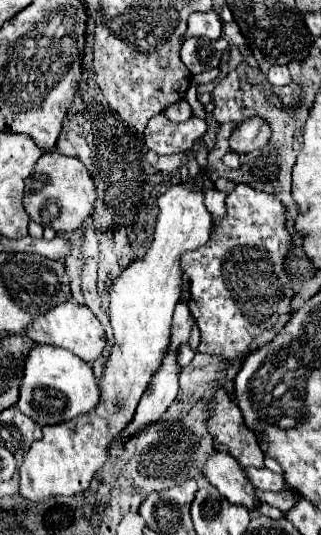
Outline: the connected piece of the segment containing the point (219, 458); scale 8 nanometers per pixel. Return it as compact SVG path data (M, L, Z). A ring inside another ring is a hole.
M213 451L203 467L205 479L219 489L231 503L239 503L247 509L255 509L255 489L247 481L241 465L225 451Z

